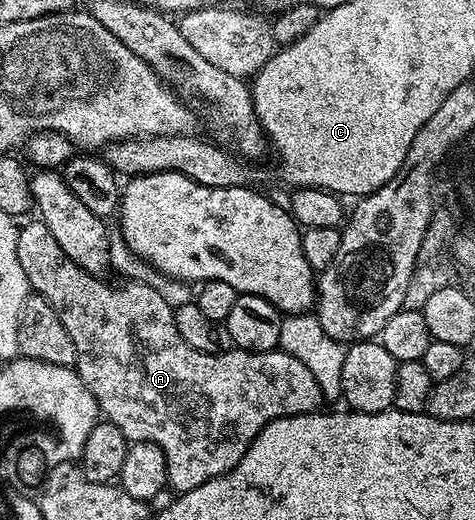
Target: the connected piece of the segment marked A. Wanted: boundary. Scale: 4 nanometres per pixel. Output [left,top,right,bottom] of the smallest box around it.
[16,221,322,493]

